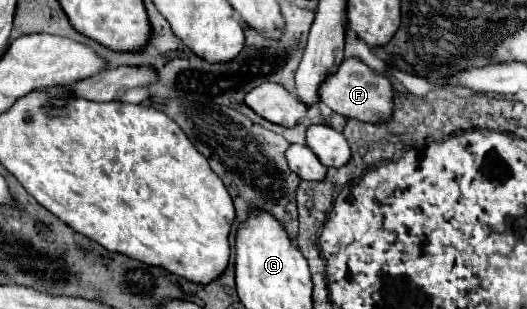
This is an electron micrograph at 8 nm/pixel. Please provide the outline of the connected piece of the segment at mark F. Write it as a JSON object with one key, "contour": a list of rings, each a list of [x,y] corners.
{"contour":[[[357,58],[343,60],[337,74],[329,76],[329,80],[321,86],[321,102],[327,104],[333,112],[337,112],[345,118],[373,122],[373,124],[387,122],[393,116],[393,108],[395,108],[393,96],[395,96],[395,92],[393,92],[391,82],[383,74],[373,72],[369,66],[365,66]]]}

